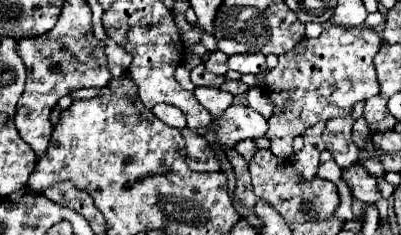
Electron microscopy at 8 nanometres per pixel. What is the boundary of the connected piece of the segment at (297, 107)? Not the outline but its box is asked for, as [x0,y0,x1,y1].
[262,26,380,160]

